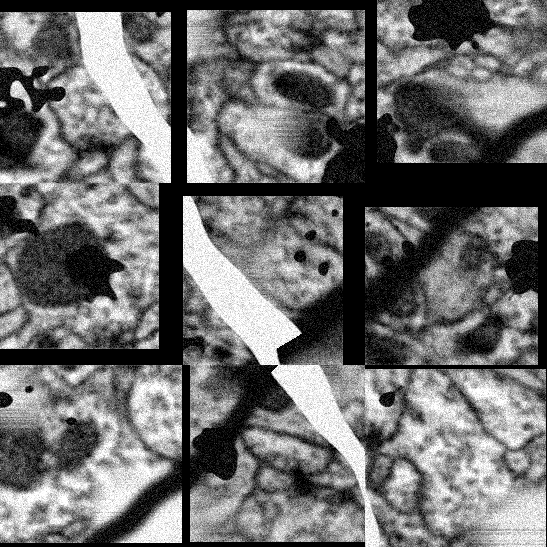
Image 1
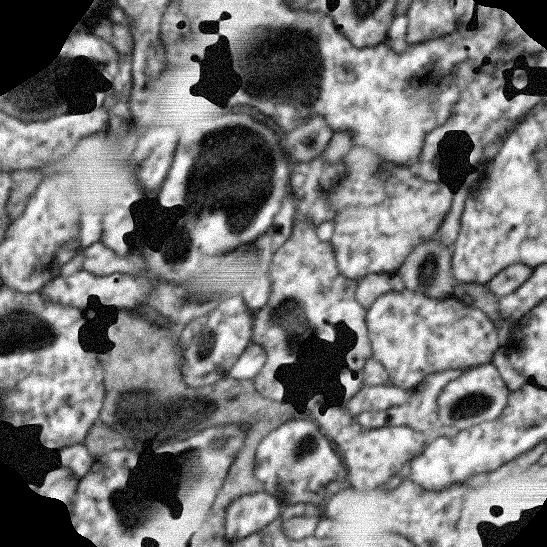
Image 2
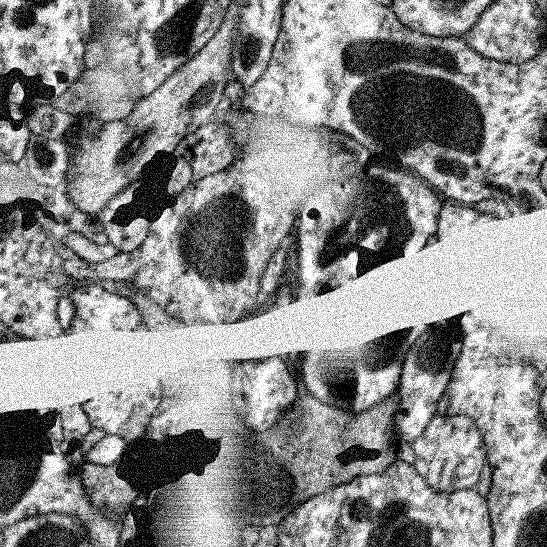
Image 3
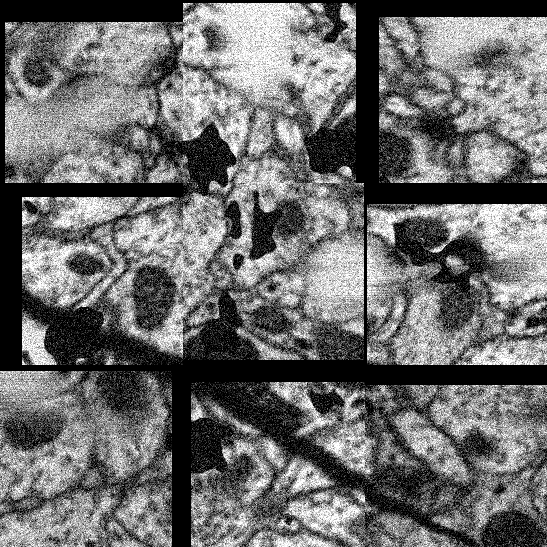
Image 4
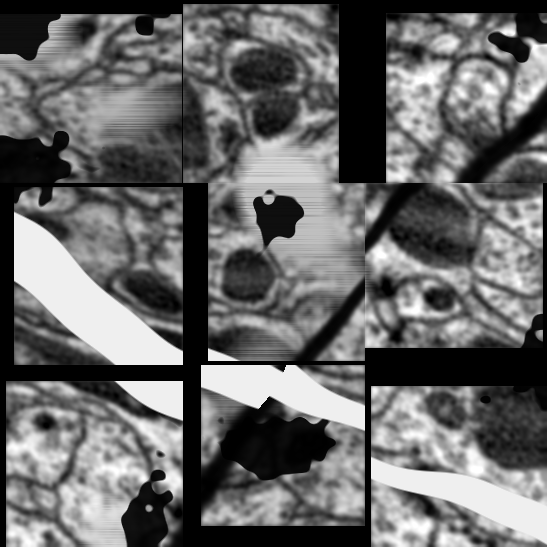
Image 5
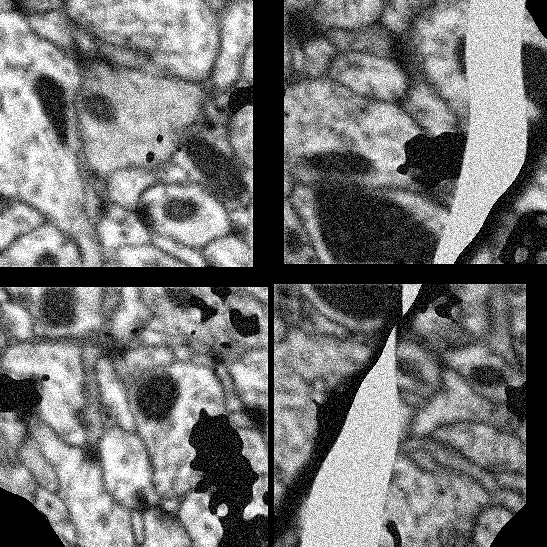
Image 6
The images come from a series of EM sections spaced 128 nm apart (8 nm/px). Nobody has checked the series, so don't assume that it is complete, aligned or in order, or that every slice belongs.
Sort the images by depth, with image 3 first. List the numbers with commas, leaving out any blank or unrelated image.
3, 2, 4, 6, 1, 5

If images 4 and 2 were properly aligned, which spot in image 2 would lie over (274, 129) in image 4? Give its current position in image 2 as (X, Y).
(360, 397)

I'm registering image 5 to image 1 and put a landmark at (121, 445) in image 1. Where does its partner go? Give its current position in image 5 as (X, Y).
(418, 414)

